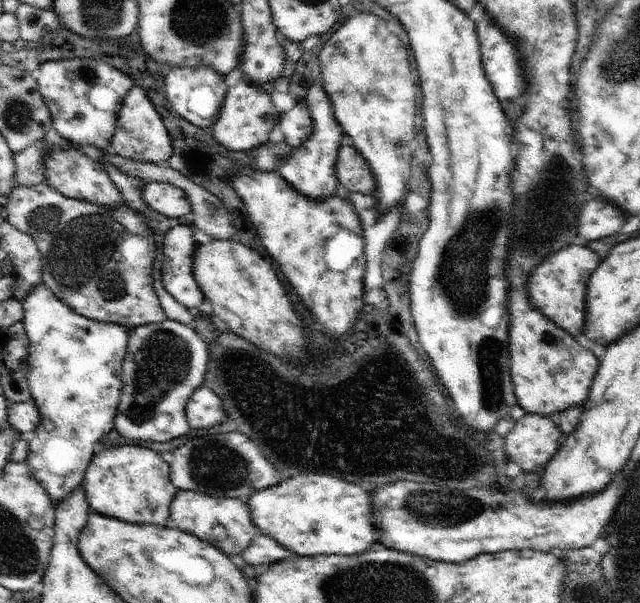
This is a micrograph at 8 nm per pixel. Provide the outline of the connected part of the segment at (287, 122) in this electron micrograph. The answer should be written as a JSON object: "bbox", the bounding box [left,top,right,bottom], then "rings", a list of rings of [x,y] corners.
{"bbox":[279,102,314,149],"rings":[[[300,102],[291,110],[283,112],[279,123],[284,142],[293,149],[302,146],[310,138],[314,128],[314,121],[305,102]]]}

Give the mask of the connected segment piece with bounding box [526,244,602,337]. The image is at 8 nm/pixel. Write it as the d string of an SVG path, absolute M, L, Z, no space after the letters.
M571 244L560 252L548 256L526 280L528 298L548 320L558 325L573 337L582 334L584 326L584 304L586 304L586 288L588 278L600 266L600 256L591 248Z

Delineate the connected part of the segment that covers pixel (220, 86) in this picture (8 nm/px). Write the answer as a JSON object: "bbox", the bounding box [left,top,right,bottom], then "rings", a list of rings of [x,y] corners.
{"bbox":[164,66,229,129],"rings":[[[211,66],[171,68],[168,75],[165,76],[164,82],[166,98],[178,116],[198,128],[211,129],[216,124],[222,103],[229,89],[224,76],[220,76]]]}

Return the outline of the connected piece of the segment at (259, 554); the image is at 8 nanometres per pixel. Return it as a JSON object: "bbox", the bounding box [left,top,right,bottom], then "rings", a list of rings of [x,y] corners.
{"bbox":[239,535,292,565],"rings":[[[266,535],[256,536],[250,546],[242,552],[239,559],[239,563],[254,565],[273,565],[286,558],[290,557],[292,552],[288,548],[284,548],[278,544],[278,541],[274,538],[270,538]]]}

